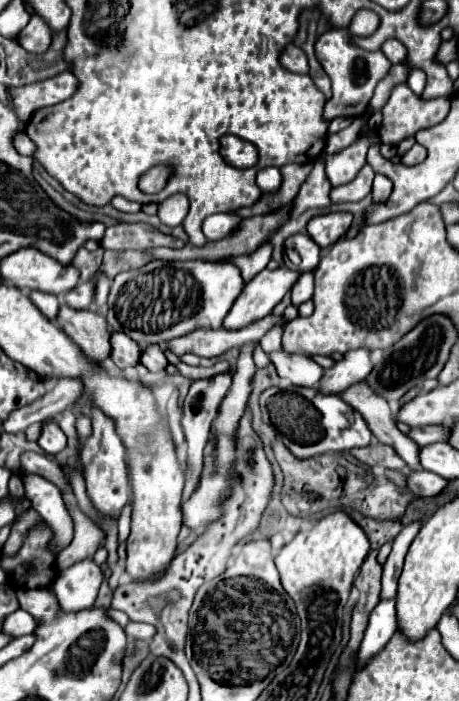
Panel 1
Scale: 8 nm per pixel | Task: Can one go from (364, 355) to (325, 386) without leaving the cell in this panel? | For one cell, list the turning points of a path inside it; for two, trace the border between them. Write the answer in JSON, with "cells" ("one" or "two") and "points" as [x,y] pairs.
{"cells":"one","points":[[344,374]]}

